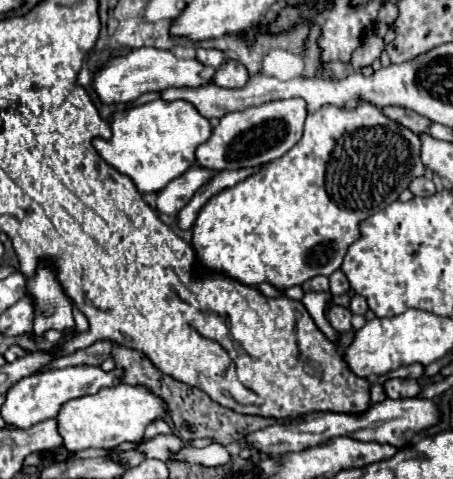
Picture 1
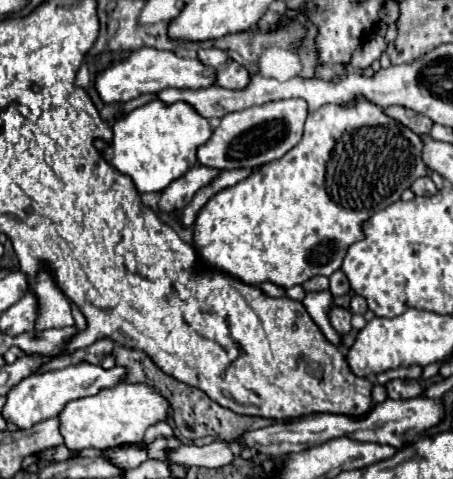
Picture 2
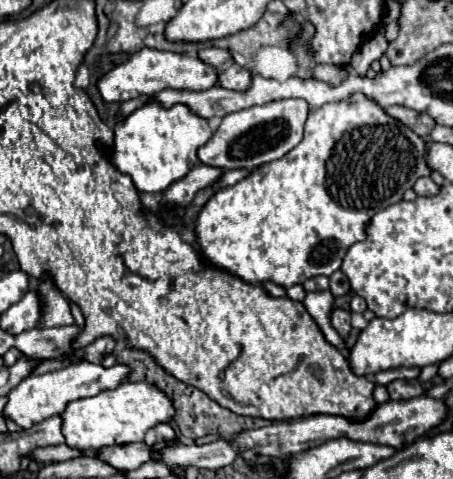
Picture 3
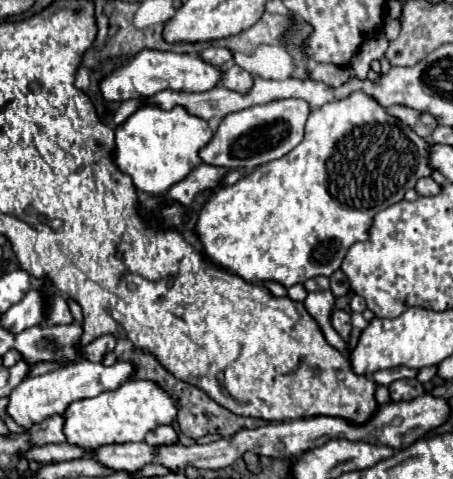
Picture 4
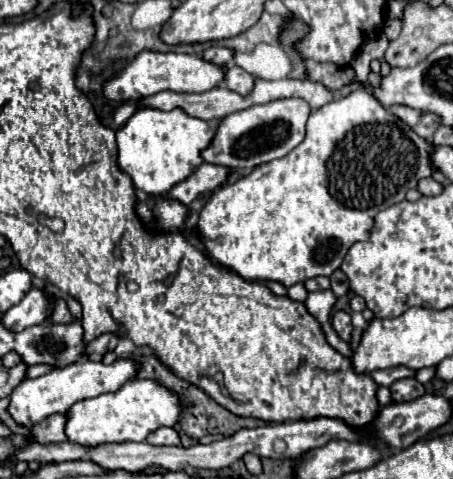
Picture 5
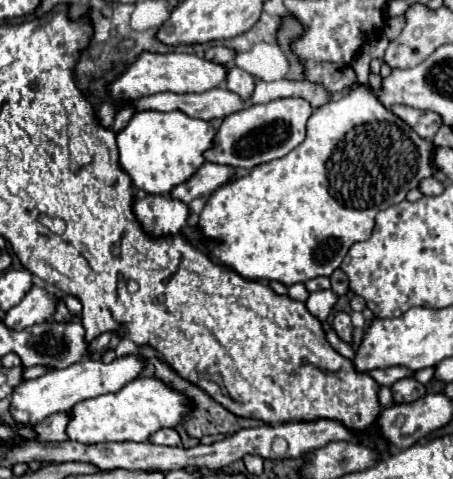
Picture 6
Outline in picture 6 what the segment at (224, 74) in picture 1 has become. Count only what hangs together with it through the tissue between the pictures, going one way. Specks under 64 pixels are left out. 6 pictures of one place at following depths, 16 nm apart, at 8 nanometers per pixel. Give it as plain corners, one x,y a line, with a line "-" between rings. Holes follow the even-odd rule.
238,66
228,68
228,76
226,76
226,88
228,90
240,94
242,98
248,98
252,94
252,90
254,90
254,84
256,84
254,76
248,74
246,70
242,70

